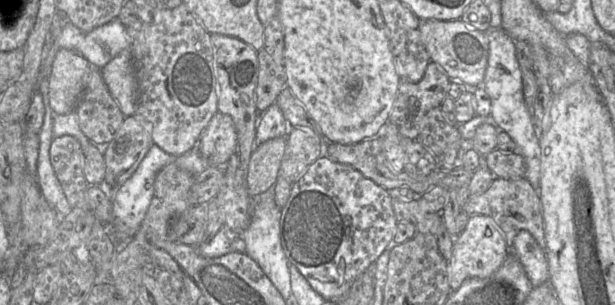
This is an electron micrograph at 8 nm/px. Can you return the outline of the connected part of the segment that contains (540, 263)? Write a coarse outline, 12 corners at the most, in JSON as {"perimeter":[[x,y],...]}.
{"perimeter":[[526,230],[510,251],[533,288],[549,282],[545,251]]}

